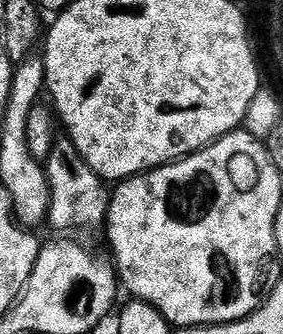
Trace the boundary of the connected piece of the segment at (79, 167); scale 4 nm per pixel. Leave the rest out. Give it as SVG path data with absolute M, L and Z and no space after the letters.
M62 136L50 149L49 158L44 162L46 178L50 181L49 225L66 230L69 226L94 226L105 223L106 213L110 210L110 195L107 183L82 159L80 152Z

